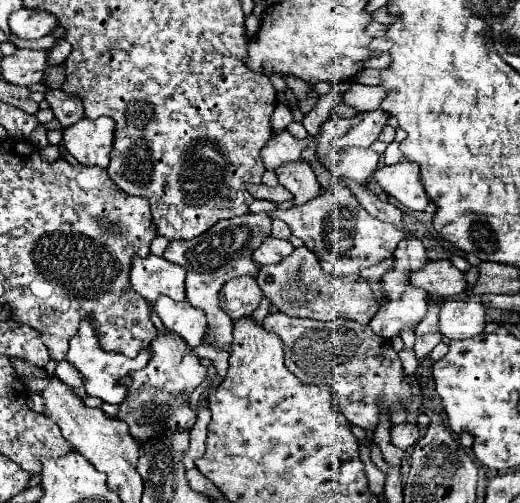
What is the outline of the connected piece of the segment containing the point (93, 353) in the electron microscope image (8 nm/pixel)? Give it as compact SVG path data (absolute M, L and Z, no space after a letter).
M92 316L82 318L76 336L70 338L70 350L66 354L66 360L72 362L82 372L82 376L86 378L86 392L90 396L96 396L96 398L100 398L104 402L110 402L110 404L120 404L128 396L130 390L128 390L128 386L122 386L120 380L126 378L130 372L144 368L150 362L150 358L152 358L152 350L150 348L142 348L136 358L128 358L124 354L118 354L118 352L102 350Z

